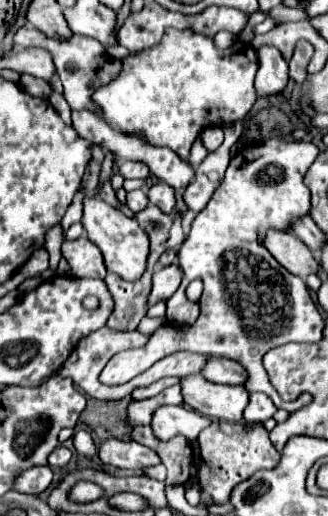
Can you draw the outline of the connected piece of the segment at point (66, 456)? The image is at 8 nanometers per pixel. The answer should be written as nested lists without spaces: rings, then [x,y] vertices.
[[[57,446],[49,454],[49,466],[65,466],[69,460],[71,460],[71,450],[65,446]]]

